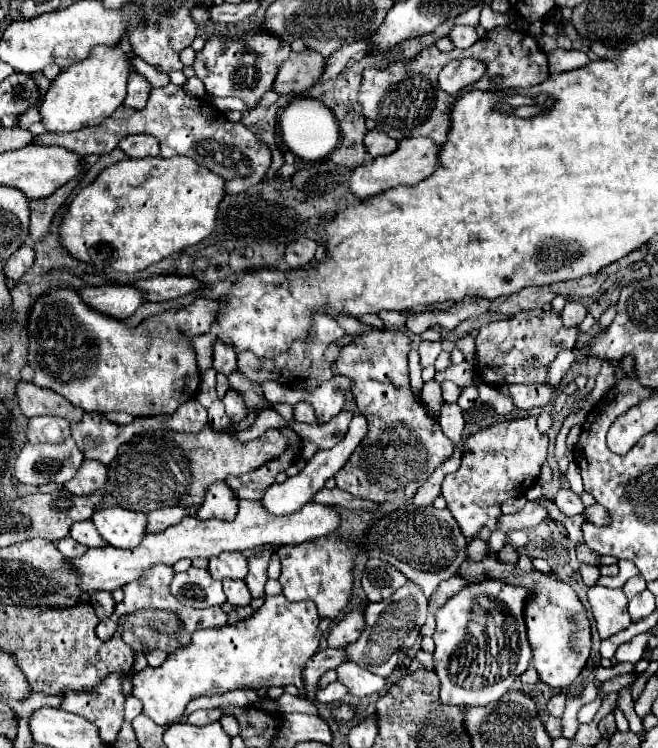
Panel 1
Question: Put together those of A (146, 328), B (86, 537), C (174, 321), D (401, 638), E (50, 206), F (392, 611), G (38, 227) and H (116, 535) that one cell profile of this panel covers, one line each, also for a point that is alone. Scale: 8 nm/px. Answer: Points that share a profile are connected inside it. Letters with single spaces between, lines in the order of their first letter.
A C
B
D F
E G
H

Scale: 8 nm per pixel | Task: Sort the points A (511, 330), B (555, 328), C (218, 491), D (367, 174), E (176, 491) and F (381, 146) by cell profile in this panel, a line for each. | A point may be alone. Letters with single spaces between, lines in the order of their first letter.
A B
C
D
E
F

